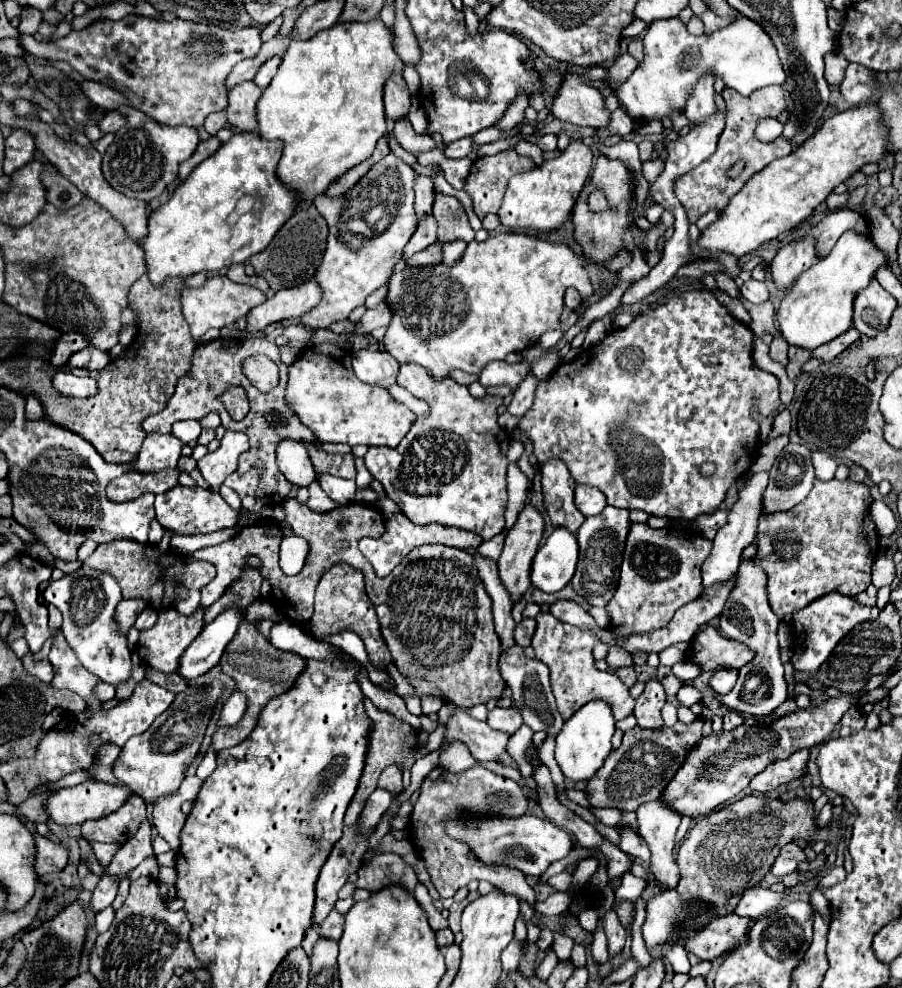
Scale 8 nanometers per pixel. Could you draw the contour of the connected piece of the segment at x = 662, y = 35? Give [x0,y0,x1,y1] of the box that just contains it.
[616,15,784,119]

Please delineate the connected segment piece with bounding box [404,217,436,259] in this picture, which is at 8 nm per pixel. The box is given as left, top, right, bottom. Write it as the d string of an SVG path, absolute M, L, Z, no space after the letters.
M420 219L418 221L418 229L412 235L412 239L408 241L406 249L404 249L404 259L410 259L414 253L424 251L426 247L430 247L432 243L436 243L436 219Z

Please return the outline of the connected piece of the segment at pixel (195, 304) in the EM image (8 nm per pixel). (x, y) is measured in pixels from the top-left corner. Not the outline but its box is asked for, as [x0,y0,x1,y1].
[180,275,266,341]

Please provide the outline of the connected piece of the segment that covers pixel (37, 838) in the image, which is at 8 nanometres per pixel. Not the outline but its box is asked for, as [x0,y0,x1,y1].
[34,833,68,875]

